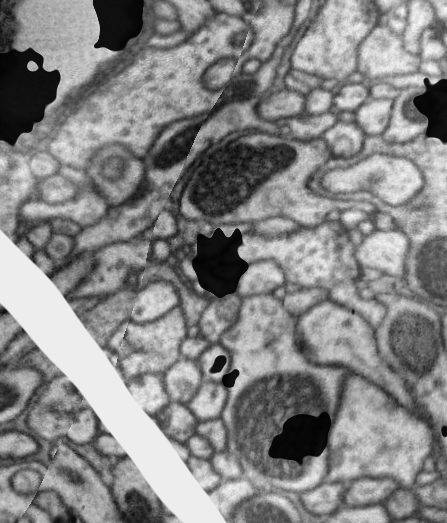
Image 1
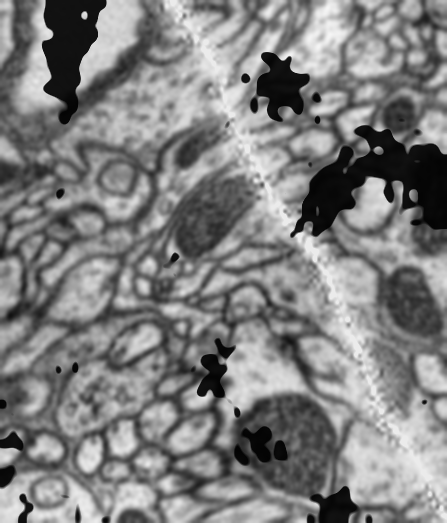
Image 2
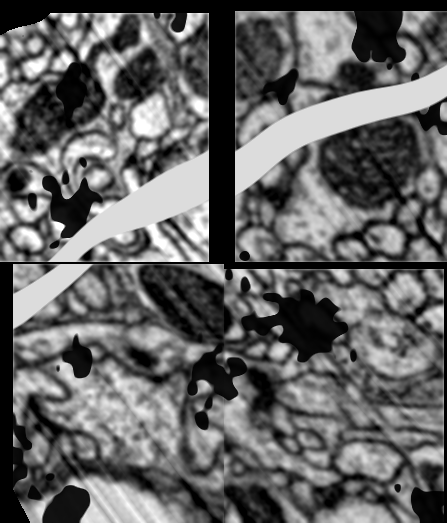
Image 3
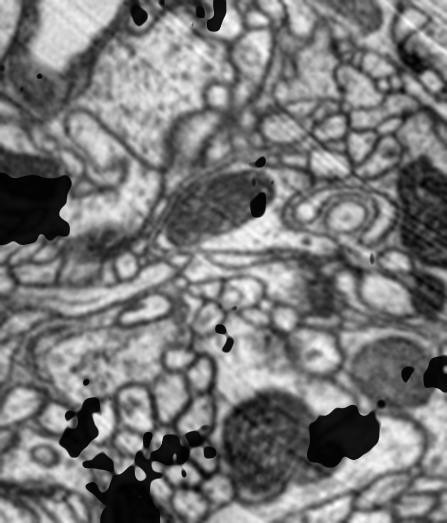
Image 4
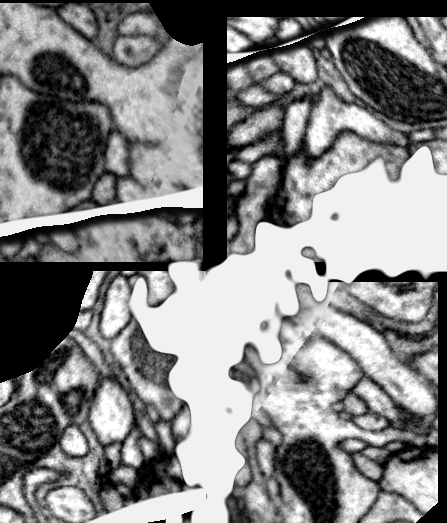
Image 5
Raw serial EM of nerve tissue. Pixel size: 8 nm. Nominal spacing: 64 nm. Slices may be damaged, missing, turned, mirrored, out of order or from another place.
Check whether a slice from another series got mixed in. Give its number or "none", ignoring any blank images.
none

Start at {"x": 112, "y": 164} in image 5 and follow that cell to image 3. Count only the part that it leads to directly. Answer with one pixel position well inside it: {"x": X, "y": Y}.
{"x": 429, "y": 186}

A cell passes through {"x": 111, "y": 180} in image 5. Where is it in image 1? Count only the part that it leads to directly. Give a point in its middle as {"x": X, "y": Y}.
{"x": 216, "y": 432}

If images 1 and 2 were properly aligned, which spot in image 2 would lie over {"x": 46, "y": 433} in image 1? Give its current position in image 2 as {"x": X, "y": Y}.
{"x": 69, "y": 435}

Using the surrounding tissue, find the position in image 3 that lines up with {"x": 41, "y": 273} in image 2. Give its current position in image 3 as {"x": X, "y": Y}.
{"x": 324, "y": 433}

